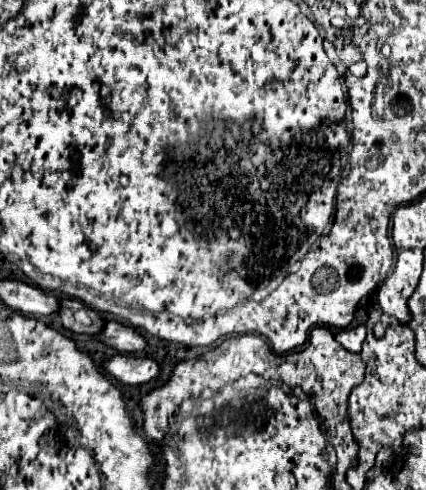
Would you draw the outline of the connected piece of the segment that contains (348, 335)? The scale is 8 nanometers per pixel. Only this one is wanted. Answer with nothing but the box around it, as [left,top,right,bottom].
[336,326,366,352]

